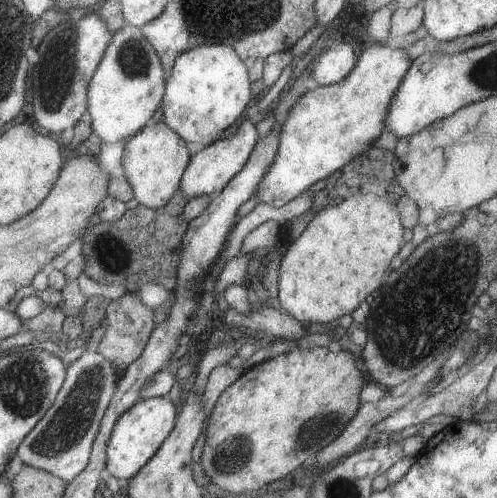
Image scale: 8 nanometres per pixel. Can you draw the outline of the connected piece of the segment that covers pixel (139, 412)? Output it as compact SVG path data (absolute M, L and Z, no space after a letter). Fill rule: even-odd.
M168 397L141 399L132 404L113 425L106 444L107 472L116 479L130 479L155 454L176 421L175 406Z

